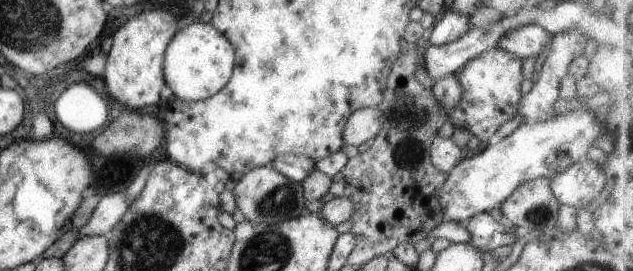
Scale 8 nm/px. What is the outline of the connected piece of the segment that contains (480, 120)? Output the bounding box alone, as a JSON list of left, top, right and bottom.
[446,48,523,142]

